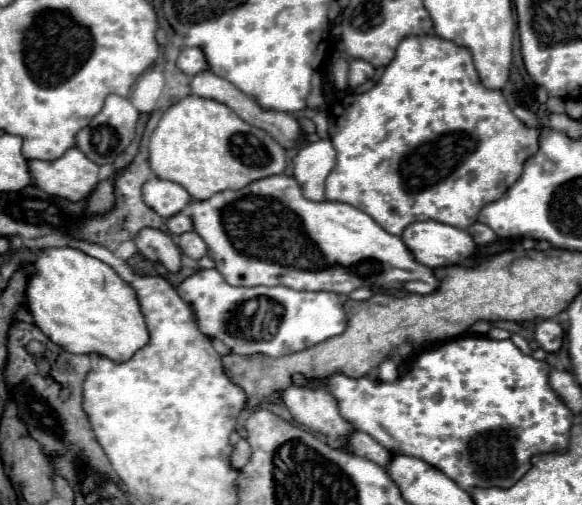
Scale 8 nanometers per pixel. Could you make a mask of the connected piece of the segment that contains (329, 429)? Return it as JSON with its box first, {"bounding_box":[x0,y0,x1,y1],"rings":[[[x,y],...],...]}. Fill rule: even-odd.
{"bounding_box":[280,387,354,449],"rings":[[[286,387],[280,393],[280,401],[288,407],[296,423],[324,433],[328,437],[328,445],[336,449],[342,449],[346,437],[354,429],[340,417],[336,399],[324,389],[310,391],[300,387]]]}

